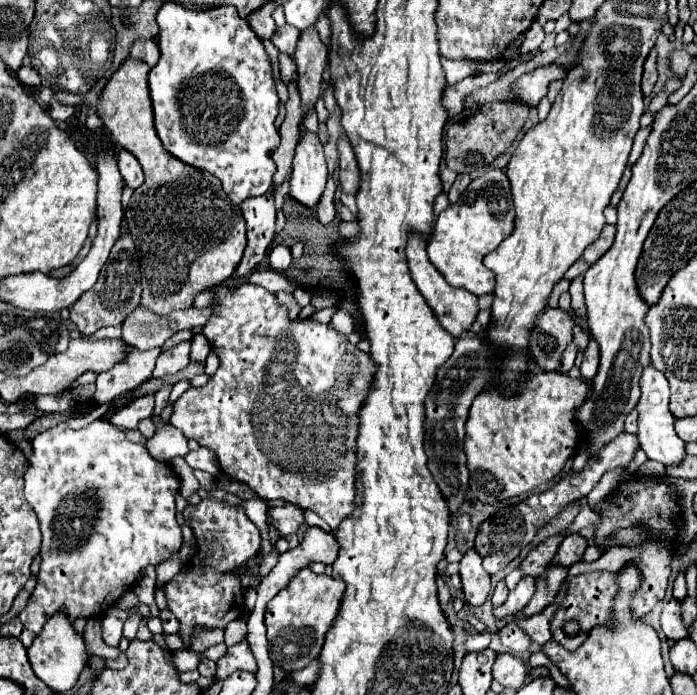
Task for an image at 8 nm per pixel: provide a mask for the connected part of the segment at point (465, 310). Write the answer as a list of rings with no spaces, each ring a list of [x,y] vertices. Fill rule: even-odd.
[[[410,230],[410,238],[408,238],[408,246],[406,246],[406,256],[408,256],[408,266],[410,266],[410,274],[412,280],[418,288],[418,292],[424,296],[426,304],[432,308],[432,312],[436,314],[436,318],[440,320],[442,328],[446,332],[450,332],[454,338],[460,338],[470,324],[474,322],[476,314],[478,314],[478,304],[476,304],[476,296],[472,296],[470,292],[462,290],[462,288],[452,288],[450,284],[446,284],[444,276],[440,276],[440,272],[436,272],[436,268],[432,266],[432,262],[426,256],[426,242],[424,236],[416,230]]]

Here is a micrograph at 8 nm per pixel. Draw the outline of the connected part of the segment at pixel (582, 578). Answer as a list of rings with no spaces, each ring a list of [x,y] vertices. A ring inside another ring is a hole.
[[[586,572],[570,578],[566,598],[560,602],[552,618],[552,640],[556,640],[568,650],[576,650],[582,644],[582,636],[588,636],[592,628],[600,624],[604,624],[604,628],[612,628],[612,608],[614,608],[612,596],[616,596],[616,572]],[[570,618],[576,618],[580,622],[580,634],[574,638],[564,636],[562,632],[562,624]]]

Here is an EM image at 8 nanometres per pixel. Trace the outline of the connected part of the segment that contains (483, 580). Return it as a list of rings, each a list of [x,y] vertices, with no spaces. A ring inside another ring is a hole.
[[[468,550],[460,560],[460,578],[462,578],[462,592],[470,606],[480,606],[486,602],[492,586],[490,574],[484,572],[482,560],[474,550]]]

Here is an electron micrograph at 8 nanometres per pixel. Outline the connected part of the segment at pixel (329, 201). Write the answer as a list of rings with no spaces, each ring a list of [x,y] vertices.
[[[328,178],[324,196],[322,196],[322,200],[318,202],[318,208],[316,208],[316,212],[318,212],[318,220],[320,220],[322,224],[330,224],[330,222],[334,222],[336,216],[338,216],[338,212],[336,212],[336,204],[334,204],[334,192],[336,192],[336,184],[334,184],[332,178]]]

